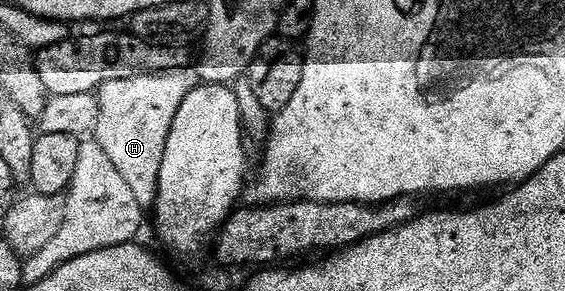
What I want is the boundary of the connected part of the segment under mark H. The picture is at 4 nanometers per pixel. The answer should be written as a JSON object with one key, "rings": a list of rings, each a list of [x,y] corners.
{"rings":[[[179,70],[124,78],[120,82],[108,82],[96,93],[100,110],[96,143],[108,154],[112,166],[124,174],[124,182],[128,182],[143,210],[153,209],[158,197],[160,166],[164,163],[168,134],[172,122],[176,122],[180,102],[184,102],[191,90],[191,85],[186,84],[186,74]]]}

